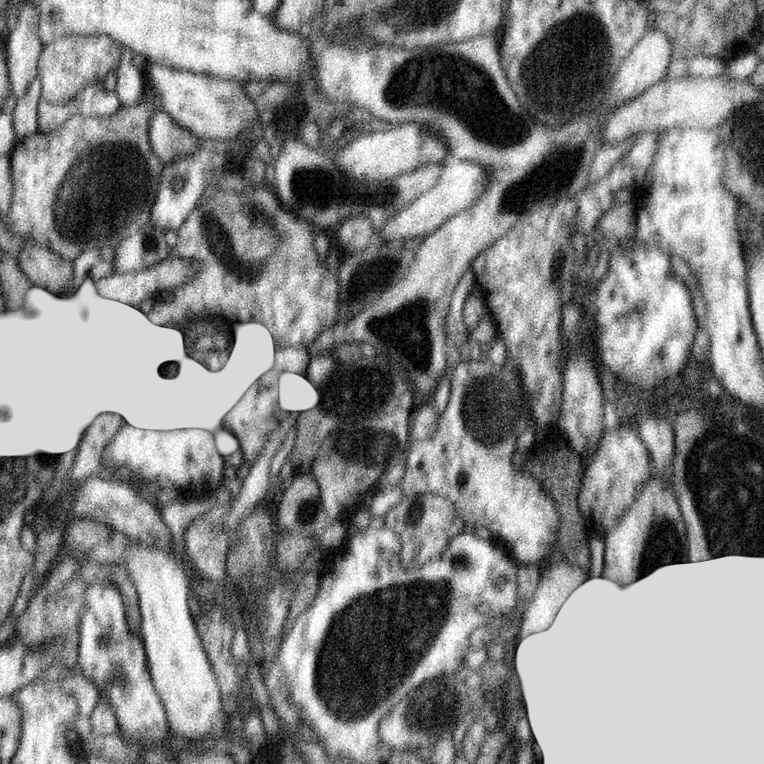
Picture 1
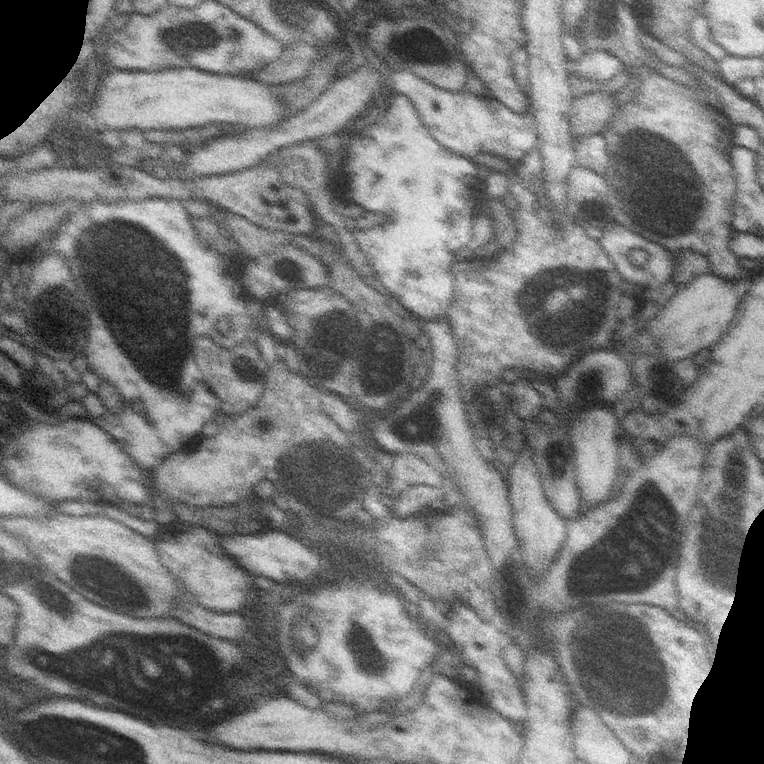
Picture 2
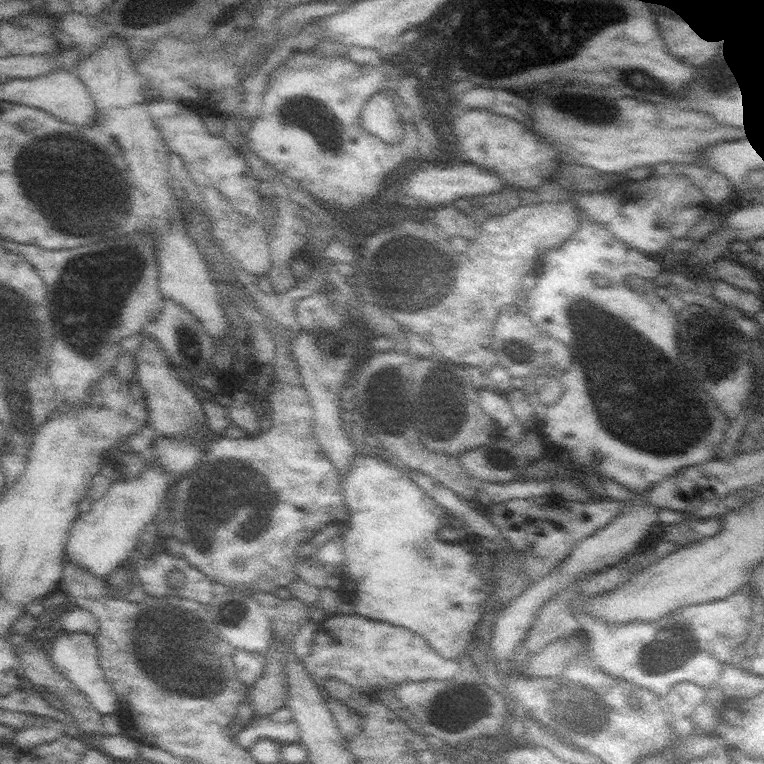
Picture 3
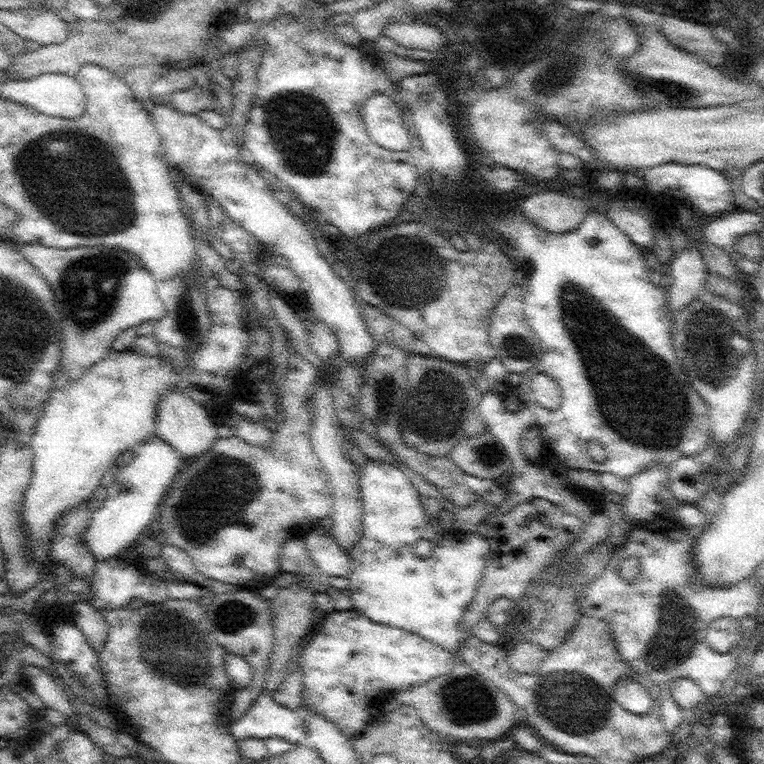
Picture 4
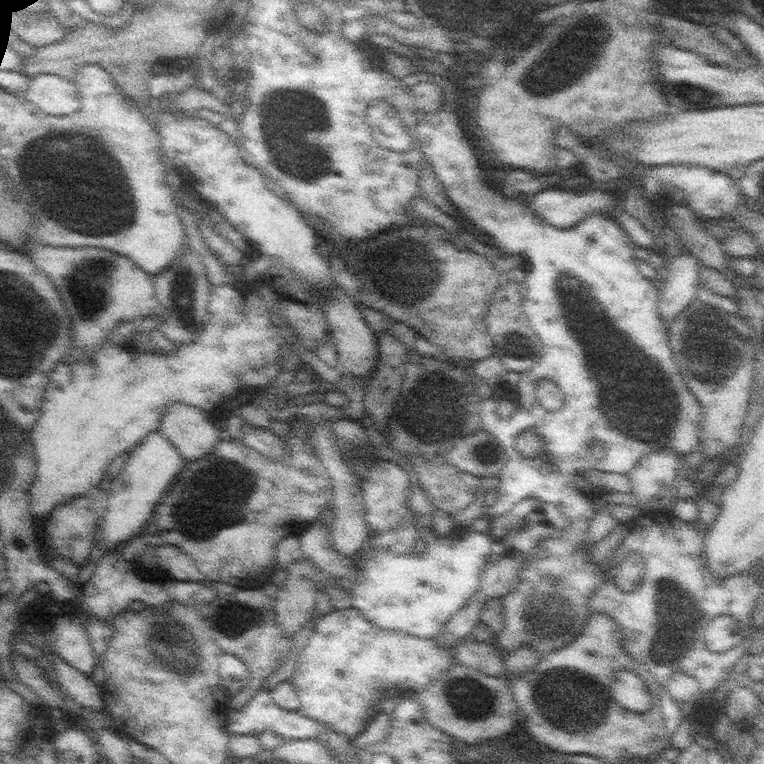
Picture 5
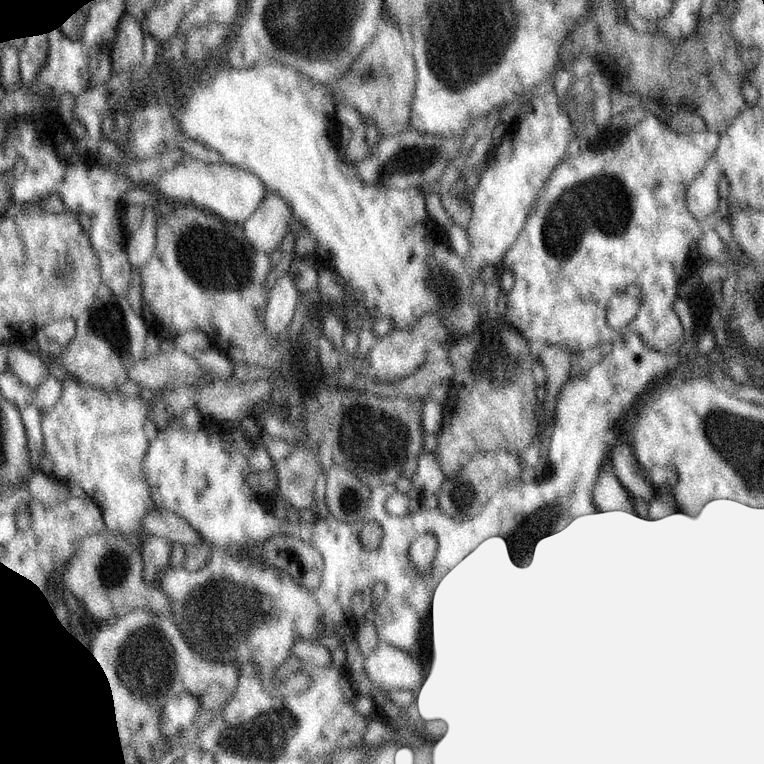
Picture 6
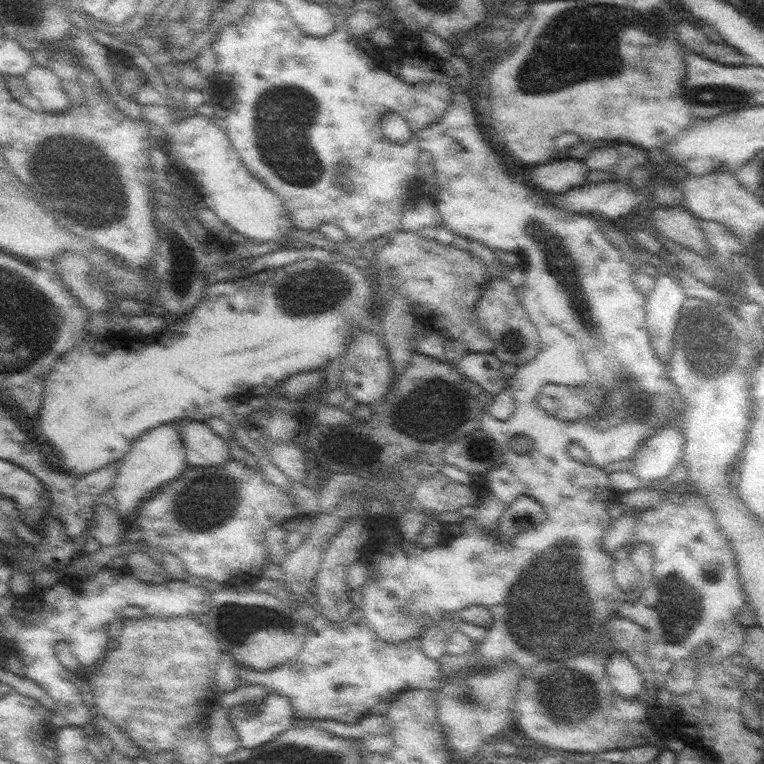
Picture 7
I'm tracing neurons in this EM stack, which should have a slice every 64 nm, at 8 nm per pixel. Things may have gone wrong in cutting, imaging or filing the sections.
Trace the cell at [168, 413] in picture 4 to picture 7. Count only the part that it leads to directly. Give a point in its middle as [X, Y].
[204, 447]

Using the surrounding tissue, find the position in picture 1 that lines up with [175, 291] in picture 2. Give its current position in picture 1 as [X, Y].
[367, 608]

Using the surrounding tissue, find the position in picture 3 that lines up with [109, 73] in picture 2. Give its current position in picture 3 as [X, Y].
[735, 595]

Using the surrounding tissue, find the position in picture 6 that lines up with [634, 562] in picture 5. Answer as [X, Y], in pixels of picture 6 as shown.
[296, 679]

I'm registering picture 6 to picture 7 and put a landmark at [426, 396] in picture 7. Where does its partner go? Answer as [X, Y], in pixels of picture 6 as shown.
[383, 428]

